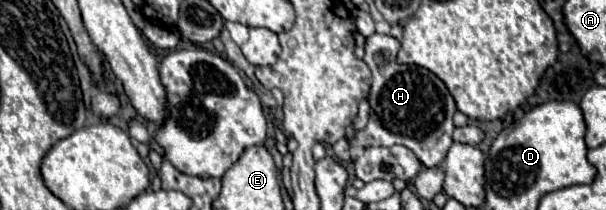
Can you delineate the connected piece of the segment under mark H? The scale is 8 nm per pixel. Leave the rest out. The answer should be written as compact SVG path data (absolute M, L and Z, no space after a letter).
M372 34L366 40L366 56L364 62L372 70L372 90L368 96L370 102L370 120L366 130L356 132L352 146L368 148L368 146L394 146L402 144L410 148L424 166L438 166L452 146L452 116L456 112L456 104L446 84L422 68L404 66L396 62L396 54L400 50L400 42L392 36Z

